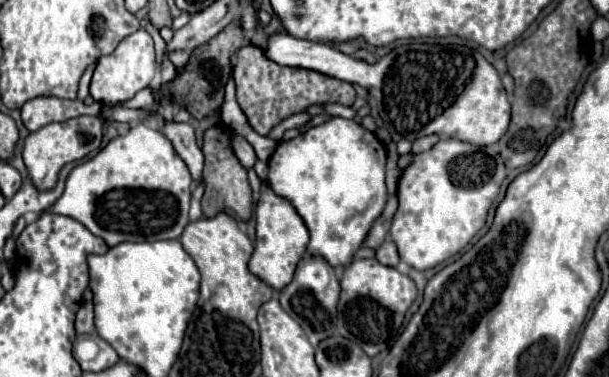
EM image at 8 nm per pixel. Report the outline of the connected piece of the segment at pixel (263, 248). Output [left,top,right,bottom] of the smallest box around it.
[249,184,309,292]

